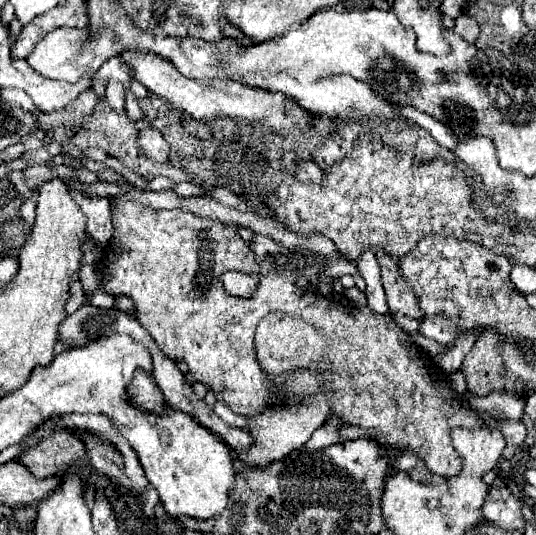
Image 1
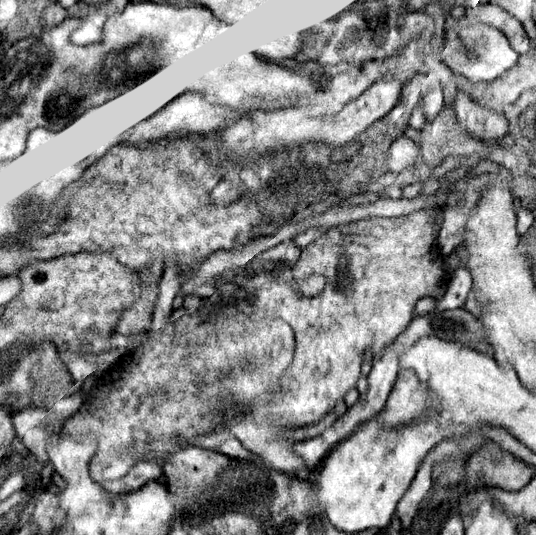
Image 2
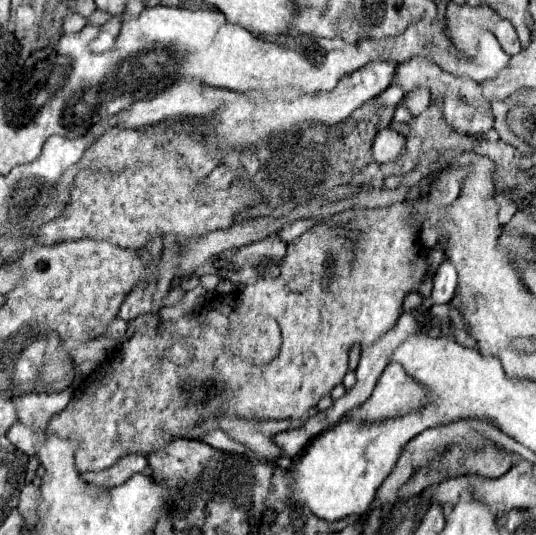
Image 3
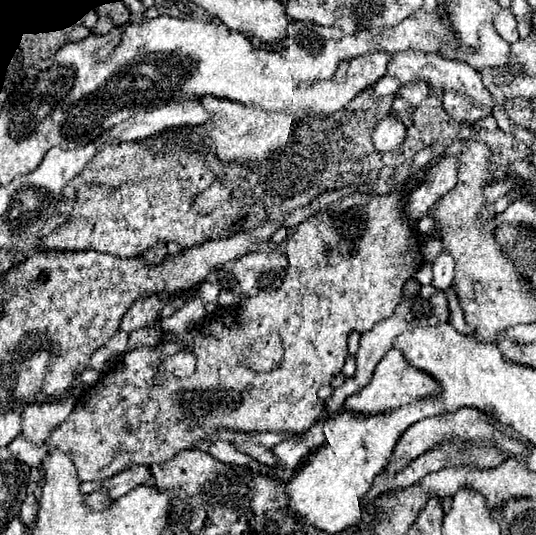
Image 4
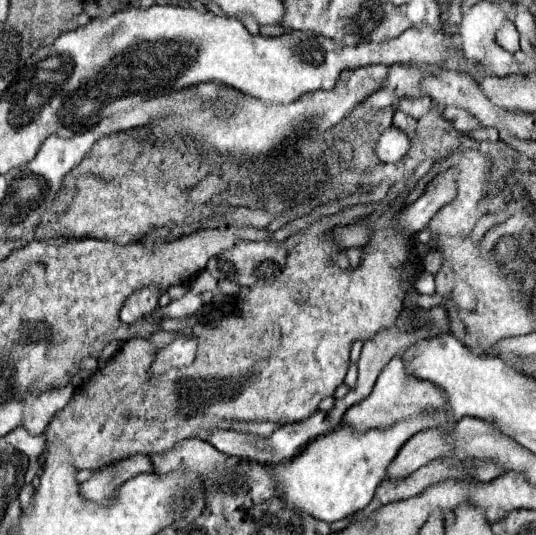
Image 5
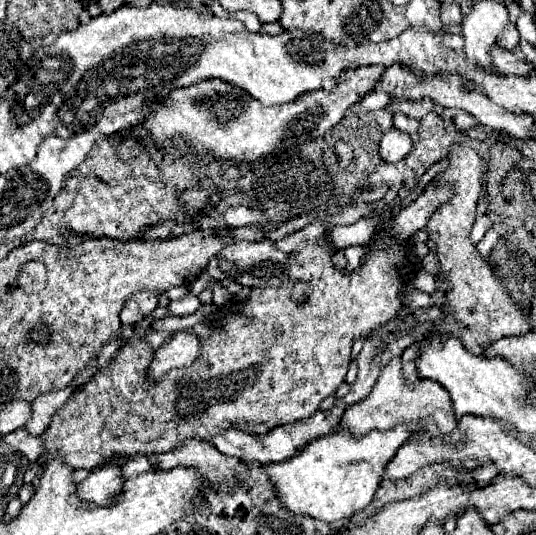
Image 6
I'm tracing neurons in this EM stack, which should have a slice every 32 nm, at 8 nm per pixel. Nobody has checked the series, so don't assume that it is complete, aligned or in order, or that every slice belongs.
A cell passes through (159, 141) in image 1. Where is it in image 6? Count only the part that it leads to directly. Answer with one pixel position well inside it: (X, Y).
(396, 146)

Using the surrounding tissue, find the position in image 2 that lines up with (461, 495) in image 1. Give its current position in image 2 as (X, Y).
(90, 502)

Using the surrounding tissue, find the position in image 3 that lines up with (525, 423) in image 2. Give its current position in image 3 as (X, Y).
(508, 414)

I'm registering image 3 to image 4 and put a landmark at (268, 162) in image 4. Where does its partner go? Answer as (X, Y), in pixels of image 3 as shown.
(267, 151)

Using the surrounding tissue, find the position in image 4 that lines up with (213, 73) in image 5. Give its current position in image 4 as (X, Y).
(214, 84)

